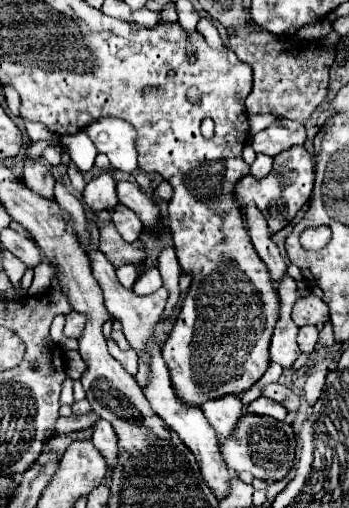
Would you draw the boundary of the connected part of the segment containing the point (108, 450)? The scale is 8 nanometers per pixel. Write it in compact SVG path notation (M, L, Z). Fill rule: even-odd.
M99 419L93 425L91 441L93 441L93 445L97 445L97 449L101 449L101 453L105 453L111 469L113 469L113 461L117 459L117 441L115 439L117 439L117 435L115 435L113 427L109 425L109 421Z

